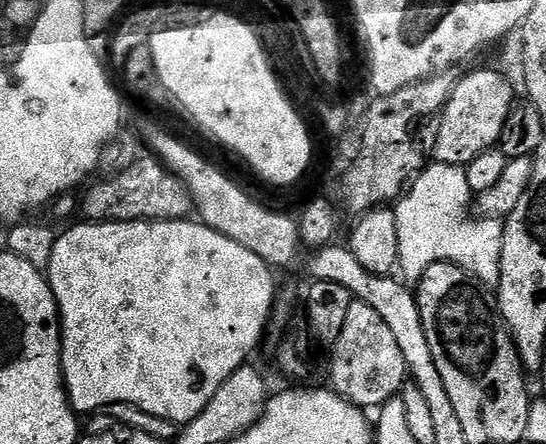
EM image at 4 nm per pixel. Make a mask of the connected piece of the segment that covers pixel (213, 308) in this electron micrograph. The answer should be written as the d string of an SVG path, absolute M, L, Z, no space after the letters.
M193 218L183 220L136 220L135 222L80 222L74 228L58 235L54 242L54 253L47 269L47 279L55 294L57 312L61 315L61 369L65 375L65 389L73 411L78 414L93 412L96 408L109 408L112 404L130 404L149 416L170 420L176 426L189 424L215 398L219 386L235 374L246 363L245 360L263 340L269 327L269 317L273 315L274 269L263 262L247 246L231 242L223 234L211 230L206 224Z

